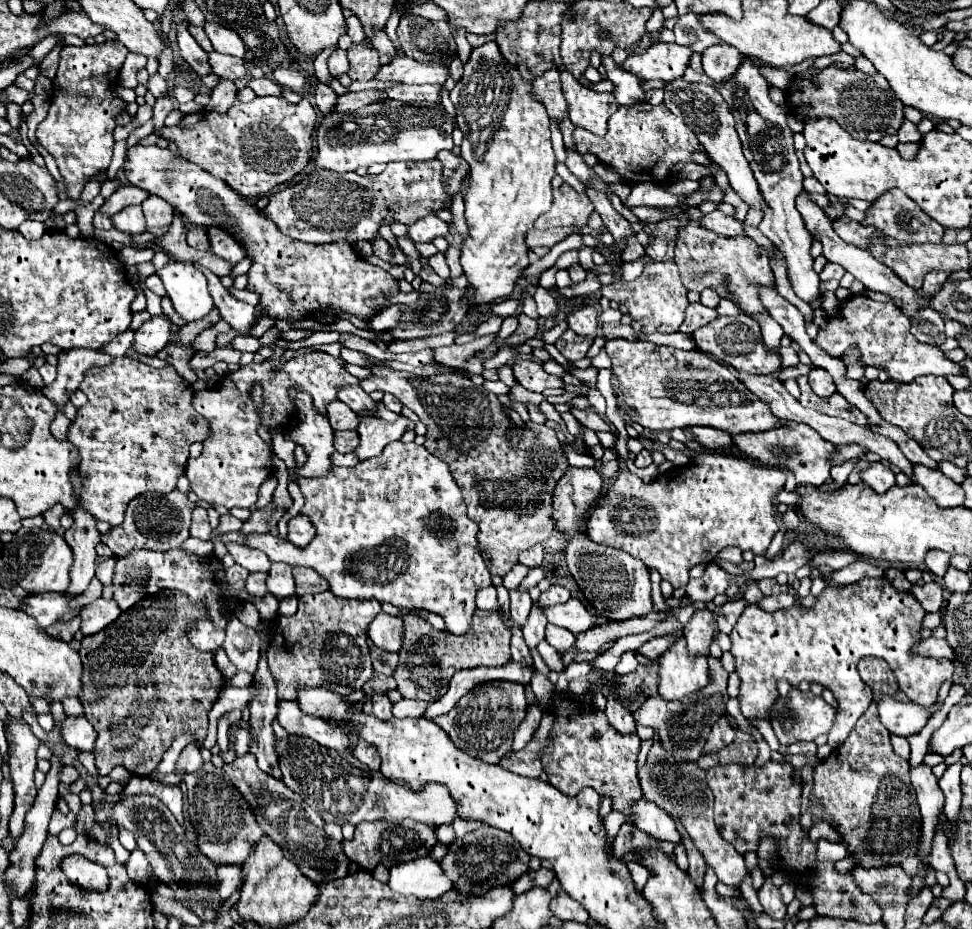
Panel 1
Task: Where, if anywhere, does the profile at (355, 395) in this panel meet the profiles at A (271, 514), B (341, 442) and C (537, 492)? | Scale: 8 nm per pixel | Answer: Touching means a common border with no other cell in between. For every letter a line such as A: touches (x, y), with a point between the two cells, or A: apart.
A: apart
B: apart
C: touches (363, 390)

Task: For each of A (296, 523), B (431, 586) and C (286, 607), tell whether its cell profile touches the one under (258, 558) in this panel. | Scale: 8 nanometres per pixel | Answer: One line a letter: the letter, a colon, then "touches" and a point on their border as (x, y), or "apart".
A: apart
B: touches (261, 551)
C: apart

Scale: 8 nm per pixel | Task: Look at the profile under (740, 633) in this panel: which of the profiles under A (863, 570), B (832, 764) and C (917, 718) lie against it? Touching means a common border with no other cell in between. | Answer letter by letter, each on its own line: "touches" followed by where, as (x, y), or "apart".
A: touches (855, 582)
B: touches (870, 688)
C: touches (918, 704)

